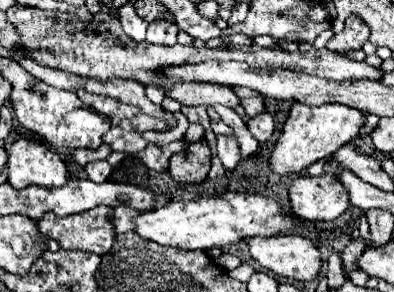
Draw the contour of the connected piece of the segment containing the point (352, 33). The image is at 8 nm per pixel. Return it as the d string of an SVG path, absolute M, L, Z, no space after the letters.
M349 16L345 20L343 32L335 34L327 42L327 48L331 52L351 52L351 50L359 50L365 42L367 42L367 26L357 16Z

